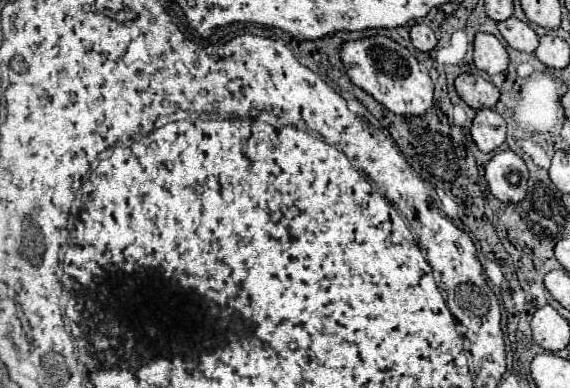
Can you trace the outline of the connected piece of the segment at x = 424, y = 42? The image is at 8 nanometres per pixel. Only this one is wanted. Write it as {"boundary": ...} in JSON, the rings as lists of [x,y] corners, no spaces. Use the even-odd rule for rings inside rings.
{"boundary":[[[414,25],[410,29],[410,39],[412,39],[412,45],[424,53],[430,53],[434,47],[436,47],[436,35],[434,31],[428,27],[428,25]]]}

